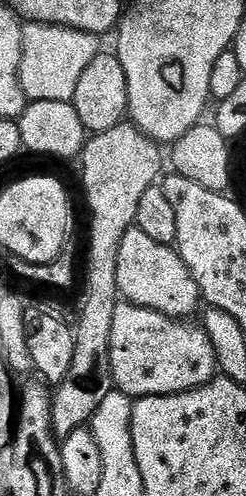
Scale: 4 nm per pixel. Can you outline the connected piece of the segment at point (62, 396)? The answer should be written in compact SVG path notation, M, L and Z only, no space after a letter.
M131 123L96 133L83 146L83 189L87 192L87 205L91 208L87 294L83 297L83 310L79 313L79 327L77 325L74 330L73 361L51 399L53 431L60 439L90 426L102 410L107 396L113 392L115 380L109 359L109 335L113 335L113 311L117 311L121 300L117 287L117 255L121 251L121 239L125 239L135 225L137 203L141 203L145 191L156 185L164 172L165 157L159 154L159 149L156 142Z

